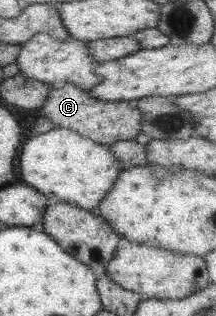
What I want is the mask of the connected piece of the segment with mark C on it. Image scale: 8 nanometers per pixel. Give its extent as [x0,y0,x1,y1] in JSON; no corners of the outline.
[39,84,141,145]

